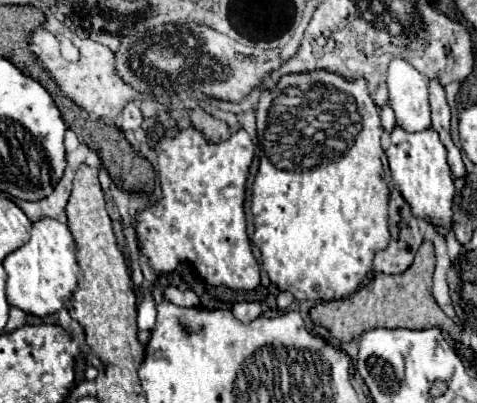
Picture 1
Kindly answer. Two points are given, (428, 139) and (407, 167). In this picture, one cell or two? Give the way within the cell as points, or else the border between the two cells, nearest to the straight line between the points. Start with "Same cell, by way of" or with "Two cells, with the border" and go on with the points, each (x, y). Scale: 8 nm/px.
Same cell, by way of (418, 139), (413, 163)

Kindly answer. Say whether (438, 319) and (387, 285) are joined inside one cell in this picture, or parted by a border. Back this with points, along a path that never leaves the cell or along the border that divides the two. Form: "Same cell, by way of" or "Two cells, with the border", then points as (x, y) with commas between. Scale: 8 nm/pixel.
Same cell, by way of (409, 313)

